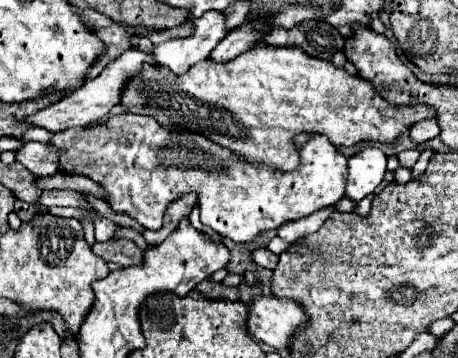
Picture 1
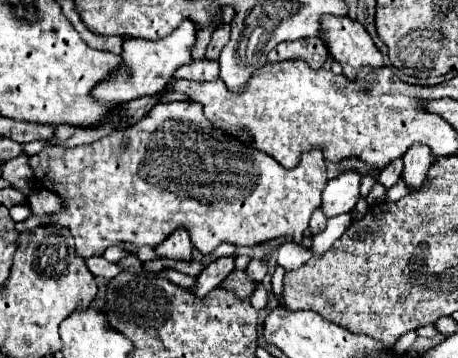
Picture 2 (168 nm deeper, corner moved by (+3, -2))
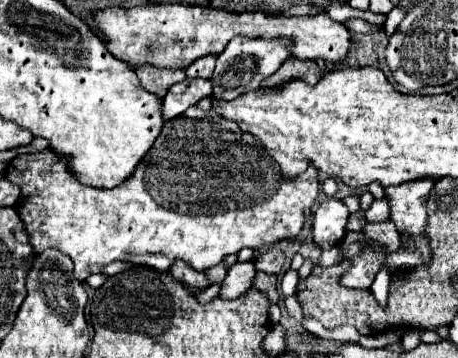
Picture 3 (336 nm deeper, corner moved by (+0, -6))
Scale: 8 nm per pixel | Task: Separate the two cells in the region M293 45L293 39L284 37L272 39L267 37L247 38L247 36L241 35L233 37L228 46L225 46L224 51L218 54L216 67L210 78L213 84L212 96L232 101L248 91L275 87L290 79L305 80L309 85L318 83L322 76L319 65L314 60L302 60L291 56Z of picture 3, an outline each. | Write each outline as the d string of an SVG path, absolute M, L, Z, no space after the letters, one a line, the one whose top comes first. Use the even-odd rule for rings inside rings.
M238 35L229 41L228 46L222 53L218 54L216 67L210 78L213 84L212 96L225 101L238 99L248 91L257 90L266 77L278 71L279 67L291 56L293 48L293 39L284 37L247 38L247 36Z
M289 56L278 71L262 81L260 88L275 87L278 84L286 83L286 80L290 79L305 80L307 84L313 85L320 81L321 76L322 72L316 61Z

